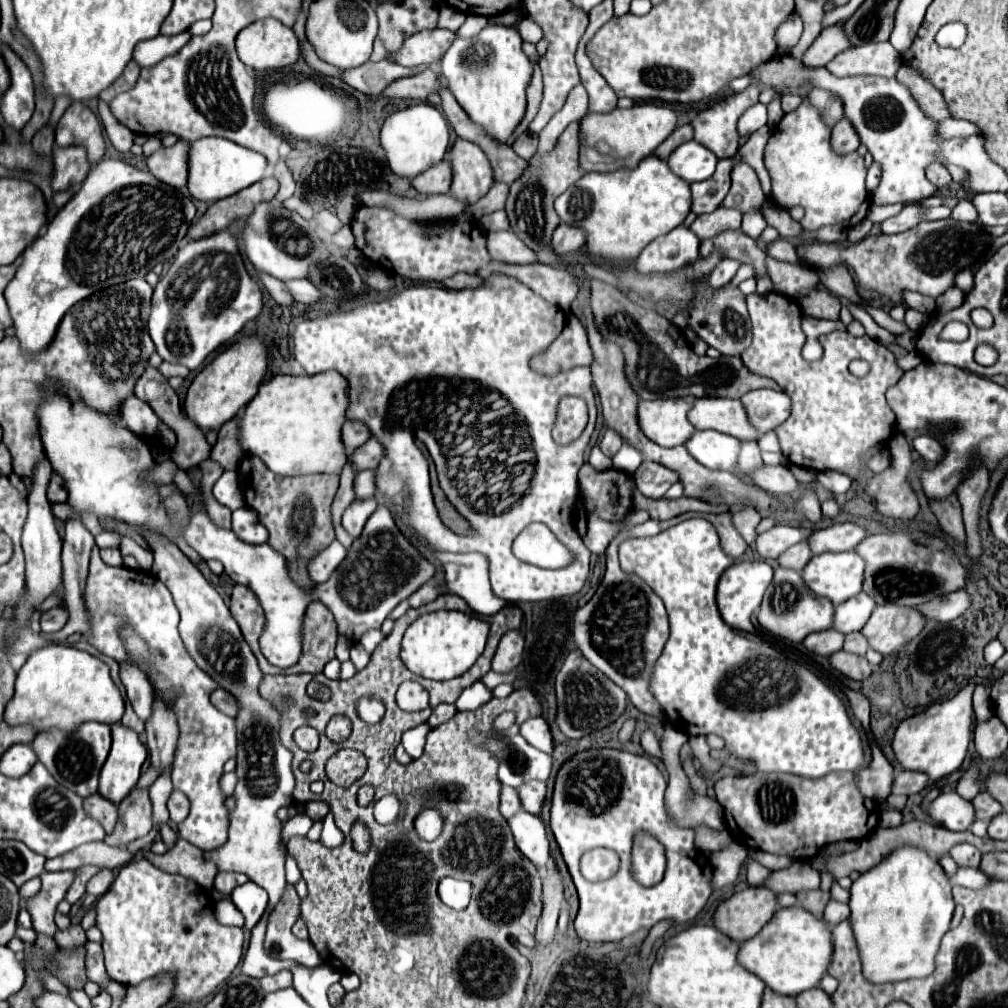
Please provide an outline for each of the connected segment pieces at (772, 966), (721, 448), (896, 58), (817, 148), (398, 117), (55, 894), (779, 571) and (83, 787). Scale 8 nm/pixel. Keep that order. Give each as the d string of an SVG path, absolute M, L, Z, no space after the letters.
M802 906L780 908L772 922L768 922L768 928L740 946L740 962L744 962L752 974L760 974L766 986L784 996L798 996L804 990L818 988L832 962L832 954L830 926Z
M698 430L688 442L688 452L710 470L732 472L738 466L740 440L716 430Z
M870 42L840 52L832 62L828 62L826 68L836 76L874 74L874 76L890 78L896 76L900 64L902 58L892 48L890 42L878 42L878 44Z
M802 92L802 104L794 110L784 114L780 124L776 126L774 134L768 140L764 162L772 178L772 196L776 204L782 208L792 208L792 206L802 206L806 216L804 216L804 230L816 232L822 226L838 224L838 226L856 226L860 220L866 218L870 210L870 194L866 190L866 164L864 158L858 152L850 154L838 154L834 152L830 144L832 128L824 122L820 110L808 102L808 94Z
M432 104L408 106L406 110L398 110L386 118L382 132L380 132L380 142L382 142L382 148L386 150L390 168L398 176L414 178L444 158L444 154L450 146L448 120Z
M44 872L40 876L42 890L32 900L26 902L26 908L34 922L34 930L38 934L54 938L54 934L58 932L58 926L54 924L56 906L72 886L74 876L76 872Z
M782 566L774 570L774 580L764 594L764 600L758 612L758 622L762 628L790 642L802 642L812 632L822 632L832 628L832 620L834 620L834 604L828 598L816 596L806 586L802 572L782 568Z
M82 722L72 730L48 728L38 732L32 748L46 770L56 778L56 782L60 782L60 786L66 786L68 790L86 798L98 792L98 776L110 752L110 726L100 722Z

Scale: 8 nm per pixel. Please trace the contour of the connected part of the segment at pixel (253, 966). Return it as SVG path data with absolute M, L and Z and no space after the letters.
M262 918L256 928L252 930L250 946L242 962L242 972L252 978L264 978L266 974L276 974L284 968L292 968L292 962L274 960L264 952L264 934L266 934L266 918Z

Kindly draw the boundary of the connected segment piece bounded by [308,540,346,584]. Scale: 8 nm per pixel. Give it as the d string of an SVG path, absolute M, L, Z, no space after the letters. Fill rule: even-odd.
M334 540L326 550L322 550L322 554L312 558L312 562L308 564L310 578L314 578L316 584L328 582L330 576L336 572L336 566L340 566L344 558L346 558L346 548L338 540Z

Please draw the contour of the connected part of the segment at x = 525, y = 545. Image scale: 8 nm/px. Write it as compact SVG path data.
M530 524L514 540L512 552L522 562L538 568L564 568L572 564L574 554L544 524Z

